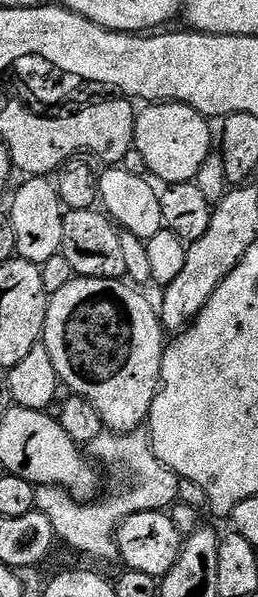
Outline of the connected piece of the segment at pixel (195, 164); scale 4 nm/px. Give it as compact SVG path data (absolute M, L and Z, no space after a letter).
M152 103L137 112L134 147L142 151L149 174L157 182L164 181L165 186L195 182L202 163L206 163L209 153L214 149L214 129L212 133L208 125L211 125L209 118L188 105Z

